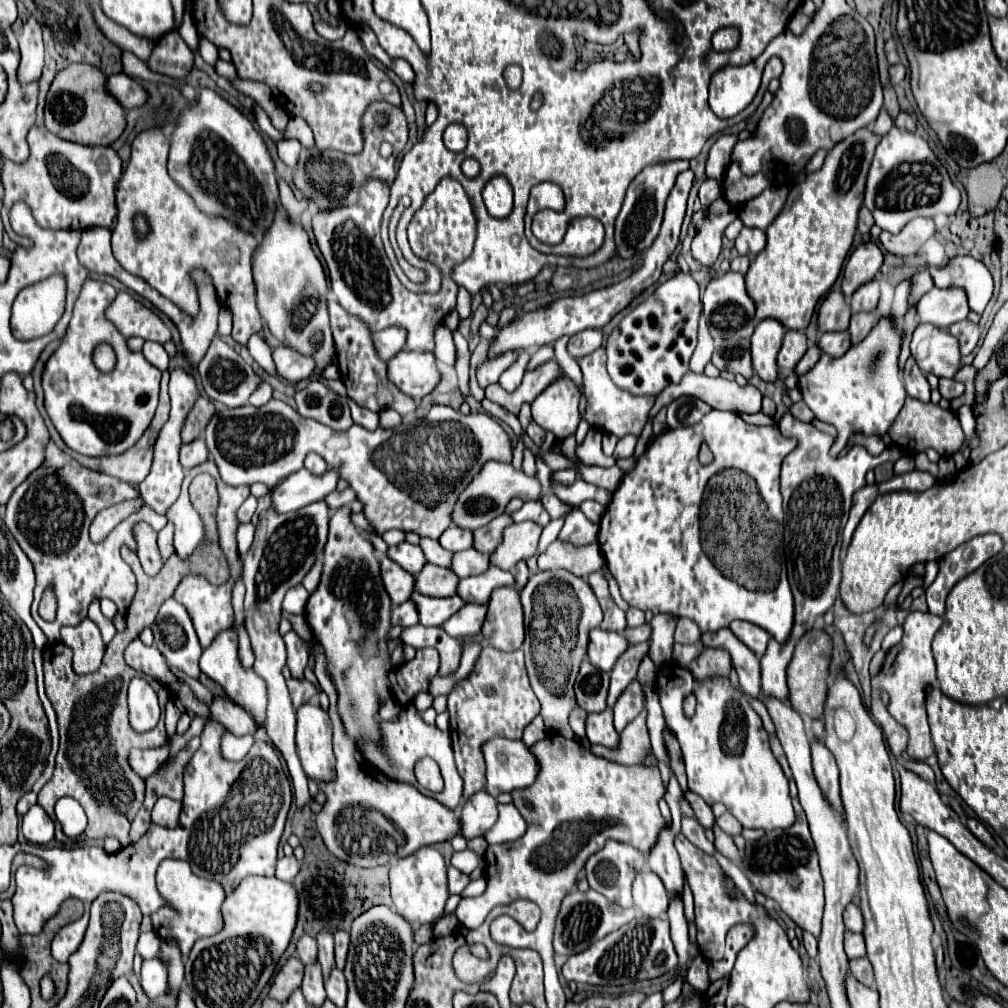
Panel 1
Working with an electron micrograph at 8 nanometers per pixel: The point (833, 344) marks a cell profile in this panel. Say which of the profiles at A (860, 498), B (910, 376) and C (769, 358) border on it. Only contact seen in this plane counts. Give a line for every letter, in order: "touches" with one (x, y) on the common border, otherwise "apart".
A: apart
B: apart
C: apart

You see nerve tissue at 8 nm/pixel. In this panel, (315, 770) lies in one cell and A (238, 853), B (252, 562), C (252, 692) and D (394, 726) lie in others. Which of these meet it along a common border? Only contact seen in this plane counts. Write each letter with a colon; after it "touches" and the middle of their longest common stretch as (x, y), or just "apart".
A: apart
B: touches (296, 747)
C: apart
D: apart

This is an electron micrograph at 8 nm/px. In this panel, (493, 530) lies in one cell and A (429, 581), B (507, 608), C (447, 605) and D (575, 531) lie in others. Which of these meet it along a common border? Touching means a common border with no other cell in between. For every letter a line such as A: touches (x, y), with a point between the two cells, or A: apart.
A: apart
B: apart
C: apart
D: apart

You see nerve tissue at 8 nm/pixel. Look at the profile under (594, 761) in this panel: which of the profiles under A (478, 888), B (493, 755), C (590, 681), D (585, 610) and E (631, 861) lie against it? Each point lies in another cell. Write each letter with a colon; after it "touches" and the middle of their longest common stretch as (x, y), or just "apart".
A: touches (482, 892)
B: touches (537, 775)
C: apart
D: touches (559, 733)
E: touches (617, 842)

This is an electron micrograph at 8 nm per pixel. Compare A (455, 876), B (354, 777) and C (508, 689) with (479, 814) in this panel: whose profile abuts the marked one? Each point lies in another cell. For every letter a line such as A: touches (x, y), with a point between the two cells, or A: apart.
A: apart
B: touches (461, 823)
C: touches (473, 794)

